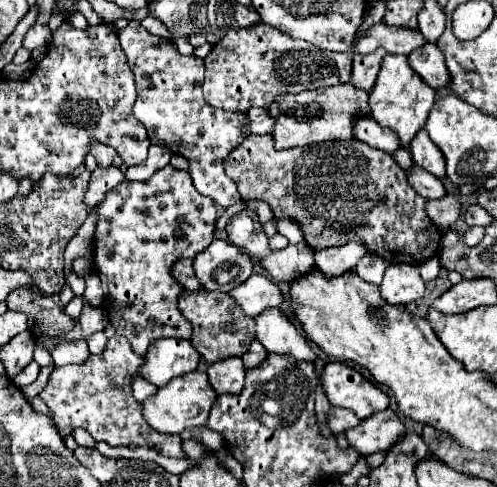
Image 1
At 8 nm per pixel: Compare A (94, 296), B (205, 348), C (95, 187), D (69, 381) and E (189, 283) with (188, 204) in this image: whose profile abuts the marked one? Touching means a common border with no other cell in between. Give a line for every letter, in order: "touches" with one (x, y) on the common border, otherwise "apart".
A: touches (100, 284)
B: touches (183, 315)
C: touches (107, 192)
D: touches (130, 344)
E: touches (174, 275)

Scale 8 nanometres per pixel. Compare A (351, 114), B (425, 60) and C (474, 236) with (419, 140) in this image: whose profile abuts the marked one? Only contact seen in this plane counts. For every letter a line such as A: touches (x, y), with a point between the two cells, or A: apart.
A: apart
B: apart
C: apart

